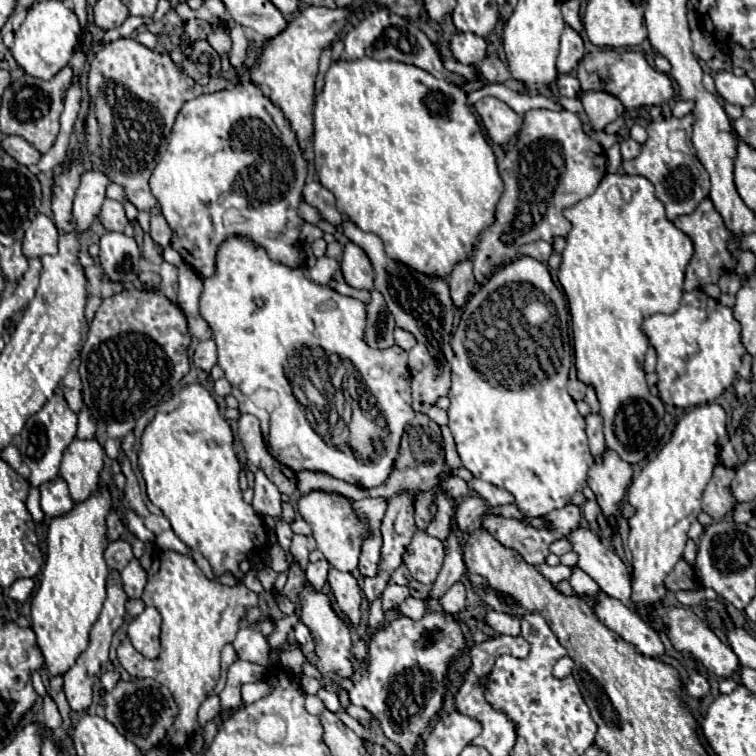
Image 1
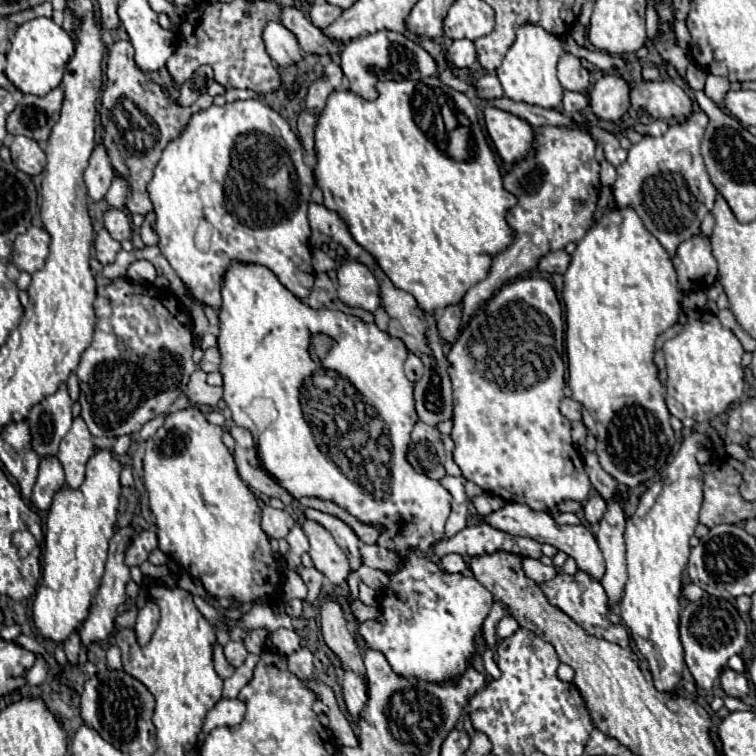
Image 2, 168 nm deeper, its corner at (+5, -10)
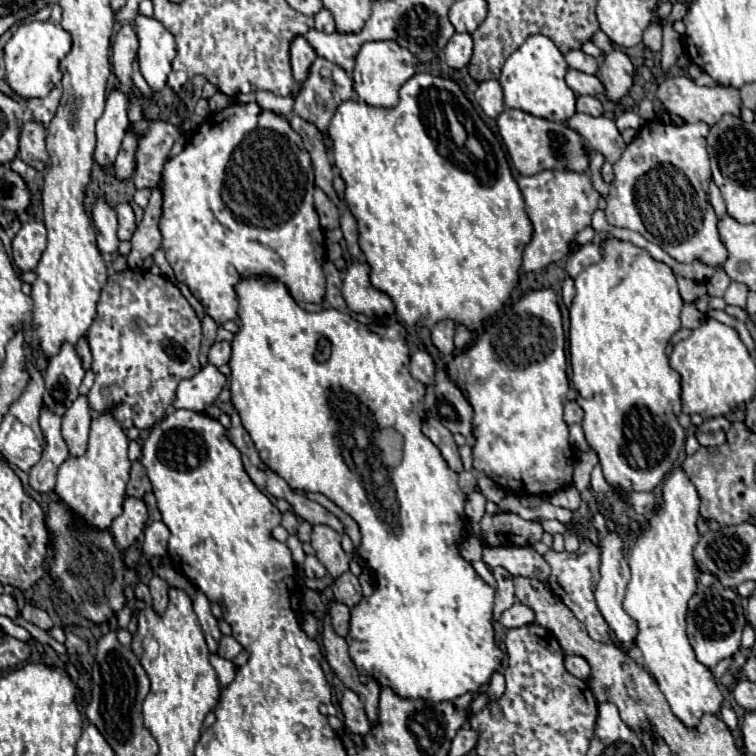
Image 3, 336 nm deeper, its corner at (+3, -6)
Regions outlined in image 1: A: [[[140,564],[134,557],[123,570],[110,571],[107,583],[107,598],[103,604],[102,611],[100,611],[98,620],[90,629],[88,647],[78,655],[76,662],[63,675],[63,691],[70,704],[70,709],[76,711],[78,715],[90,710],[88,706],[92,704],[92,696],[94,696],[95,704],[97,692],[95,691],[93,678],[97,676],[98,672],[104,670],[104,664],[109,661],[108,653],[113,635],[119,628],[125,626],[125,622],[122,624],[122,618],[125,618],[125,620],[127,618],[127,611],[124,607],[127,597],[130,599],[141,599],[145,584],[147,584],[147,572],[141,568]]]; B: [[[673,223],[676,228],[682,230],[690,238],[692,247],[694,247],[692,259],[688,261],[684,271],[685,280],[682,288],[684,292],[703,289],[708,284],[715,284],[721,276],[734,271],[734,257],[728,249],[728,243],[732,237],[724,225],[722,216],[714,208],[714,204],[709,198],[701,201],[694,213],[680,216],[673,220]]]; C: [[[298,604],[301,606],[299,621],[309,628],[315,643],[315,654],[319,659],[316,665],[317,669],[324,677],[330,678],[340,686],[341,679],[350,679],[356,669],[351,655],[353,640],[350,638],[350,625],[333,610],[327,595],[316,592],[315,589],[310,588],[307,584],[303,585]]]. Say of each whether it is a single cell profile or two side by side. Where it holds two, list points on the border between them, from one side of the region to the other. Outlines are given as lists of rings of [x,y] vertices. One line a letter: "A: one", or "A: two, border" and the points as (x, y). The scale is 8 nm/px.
A: two, border (121, 571), (120, 586), (127, 596)
B: one
C: one

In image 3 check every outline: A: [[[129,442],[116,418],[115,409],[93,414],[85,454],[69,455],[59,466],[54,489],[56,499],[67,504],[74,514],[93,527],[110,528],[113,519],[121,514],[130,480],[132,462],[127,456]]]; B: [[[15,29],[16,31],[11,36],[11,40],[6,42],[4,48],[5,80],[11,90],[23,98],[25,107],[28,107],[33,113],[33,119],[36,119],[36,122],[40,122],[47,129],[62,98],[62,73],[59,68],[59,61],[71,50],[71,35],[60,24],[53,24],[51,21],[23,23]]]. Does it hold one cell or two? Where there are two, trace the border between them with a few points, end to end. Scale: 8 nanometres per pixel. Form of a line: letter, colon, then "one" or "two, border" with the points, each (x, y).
A: one
B: two, border (60, 85), (54, 86), (43, 97), (32, 97), (24, 102)

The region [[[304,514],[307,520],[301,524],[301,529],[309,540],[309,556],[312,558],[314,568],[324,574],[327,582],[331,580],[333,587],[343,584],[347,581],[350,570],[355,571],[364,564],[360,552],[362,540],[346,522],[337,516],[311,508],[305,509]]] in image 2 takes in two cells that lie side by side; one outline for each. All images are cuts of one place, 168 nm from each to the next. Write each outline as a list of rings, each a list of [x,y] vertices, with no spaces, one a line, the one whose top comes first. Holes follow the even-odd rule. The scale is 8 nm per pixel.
[[[305,509],[304,514],[309,520],[316,520],[323,528],[329,530],[331,535],[349,559],[350,570],[357,570],[364,564],[360,547],[362,540],[353,532],[352,528],[337,516],[327,514],[315,509]]]
[[[305,520],[301,529],[309,540],[314,568],[324,574],[325,580],[337,587],[347,581],[350,573],[349,559],[337,545],[329,530],[323,528],[316,520]]]

